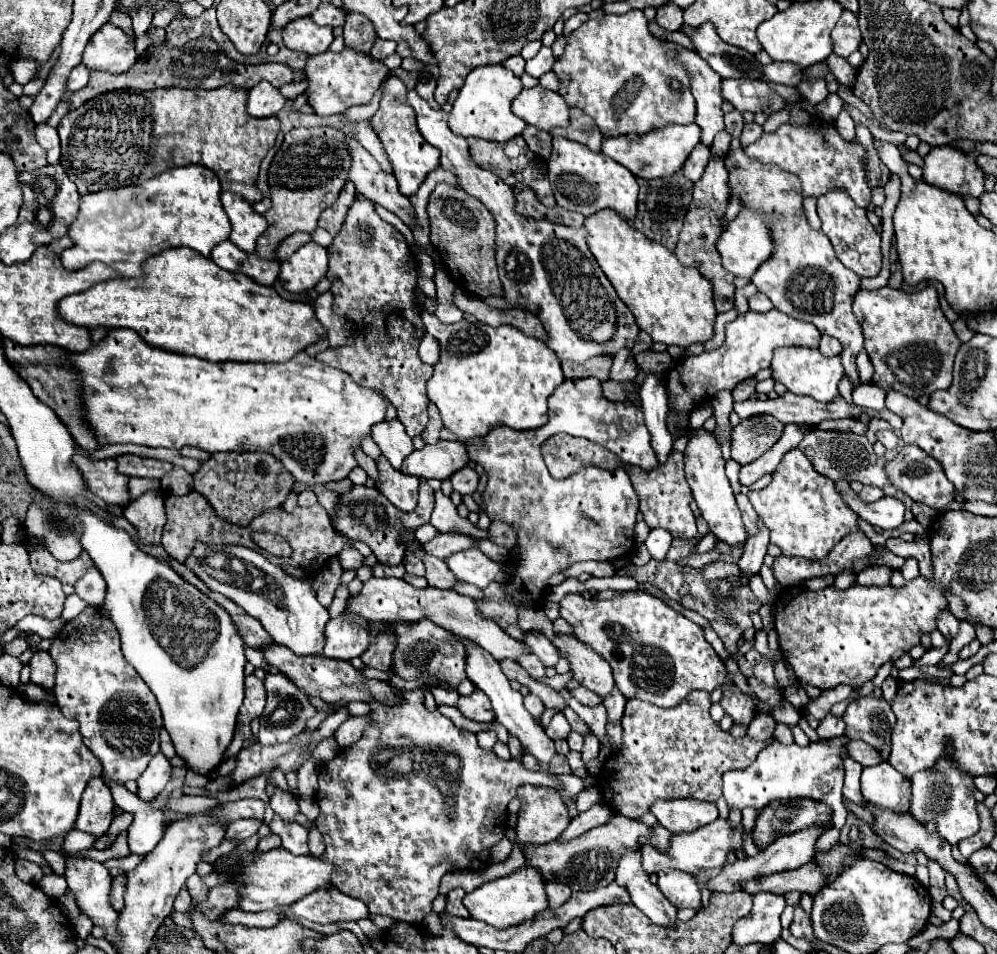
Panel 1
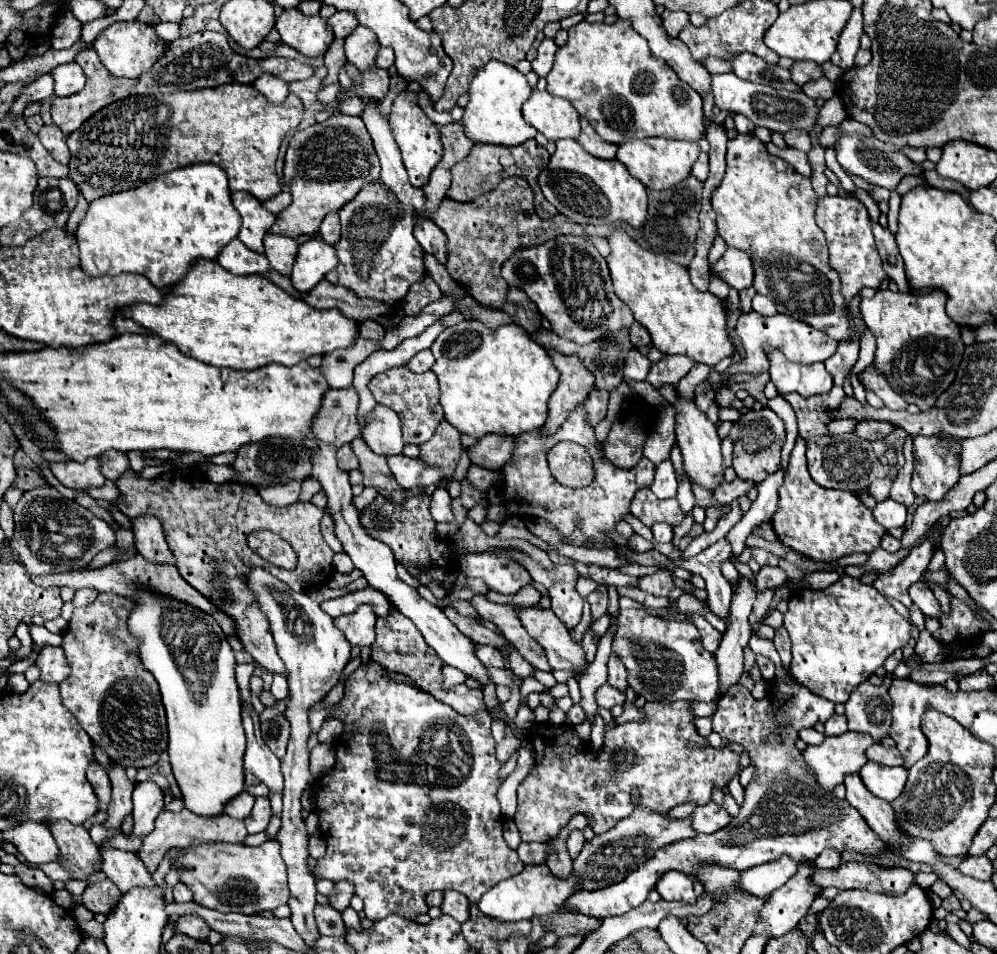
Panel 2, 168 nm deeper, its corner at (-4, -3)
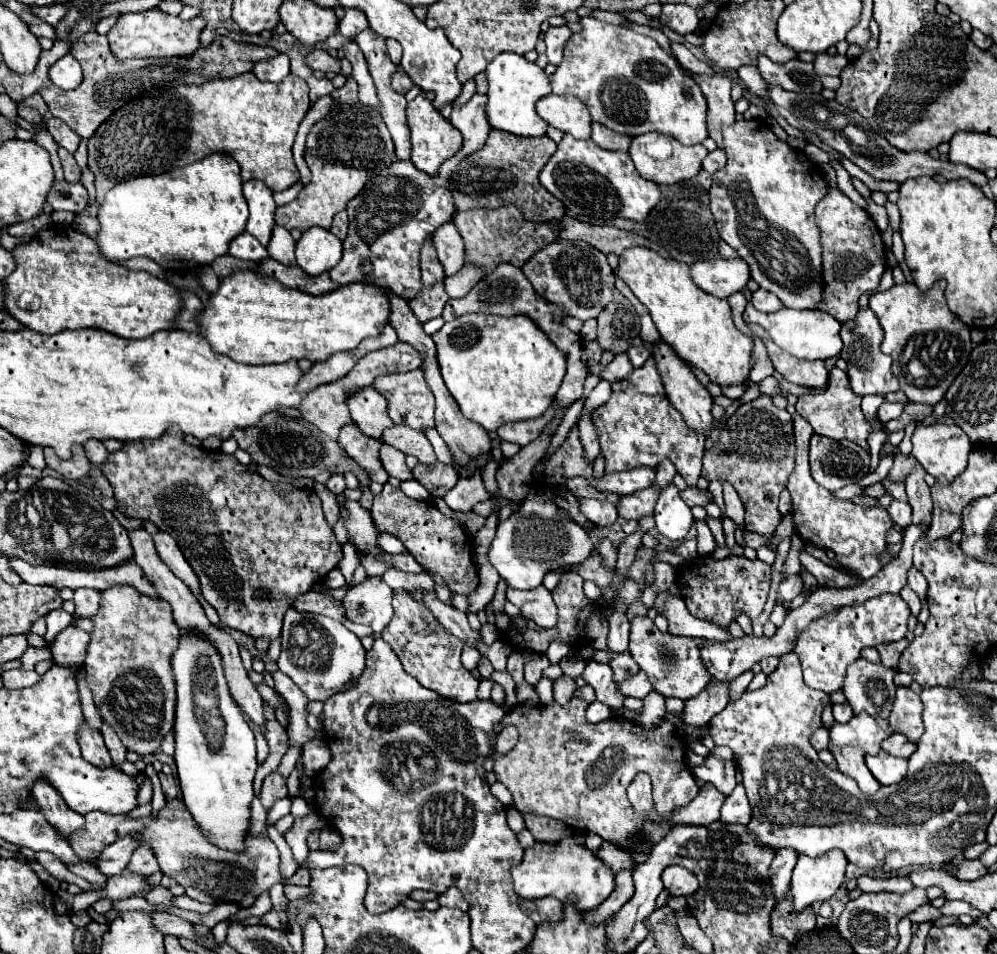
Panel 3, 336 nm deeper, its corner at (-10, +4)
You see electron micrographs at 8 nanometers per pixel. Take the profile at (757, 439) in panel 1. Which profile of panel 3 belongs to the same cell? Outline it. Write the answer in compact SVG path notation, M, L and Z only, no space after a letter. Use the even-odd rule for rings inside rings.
M768 395L744 403L728 419L712 451L704 453L702 477L730 481L742 503L746 505L746 529L758 535L772 535L782 519L778 497L794 469L794 433L792 417L786 409L778 409Z

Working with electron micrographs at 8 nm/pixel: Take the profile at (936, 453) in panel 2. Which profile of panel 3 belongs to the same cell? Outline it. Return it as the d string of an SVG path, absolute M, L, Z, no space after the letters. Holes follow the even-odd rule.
M942 417L940 421L928 427L918 425L912 435L912 445L912 455L922 463L926 473L934 477L946 477L948 481L954 481L954 477L966 469L968 453L972 451L972 441L968 441L968 435L958 425L952 425L948 417Z

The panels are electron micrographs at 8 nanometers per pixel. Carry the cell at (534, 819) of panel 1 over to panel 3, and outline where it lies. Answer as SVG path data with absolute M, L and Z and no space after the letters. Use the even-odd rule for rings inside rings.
M570 699L568 705L560 707L558 703L550 705L516 705L512 713L506 713L500 721L500 727L514 725L520 731L518 745L506 753L504 757L496 757L494 771L500 783L504 783L510 793L514 795L516 809L520 813L534 813L534 815L546 815L558 821L564 821L568 827L572 827L578 833L594 831L604 841L616 841L618 845L624 843L624 839L632 841L632 833L640 829L642 817L636 817L632 813L632 805L626 799L626 787L632 783L632 779L644 771L652 779L652 795L656 801L656 813L672 813L672 809L680 805L688 805L699 793L694 773L684 761L684 741L680 739L674 723L662 719L658 727L644 729L624 717L610 717L606 721L600 721L596 725L588 723L584 717L588 703L584 699Z

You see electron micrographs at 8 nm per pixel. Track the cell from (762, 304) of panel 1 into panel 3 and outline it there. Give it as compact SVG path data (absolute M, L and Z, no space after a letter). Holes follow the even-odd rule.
M758 289L758 291L752 293L752 303L754 303L756 309L760 309L760 311L764 311L764 313L772 313L772 311L776 311L776 309L782 309L780 299L778 299L774 293L764 291L764 289Z

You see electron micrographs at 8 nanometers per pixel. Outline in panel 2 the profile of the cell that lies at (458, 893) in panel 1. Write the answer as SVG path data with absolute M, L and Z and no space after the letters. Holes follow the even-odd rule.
M446 890L446 892L444 892L444 900L442 900L440 910L442 910L442 914L452 916L452 918L458 920L460 924L466 922L468 916L470 916L466 896L462 896L460 892L454 892L454 890Z

